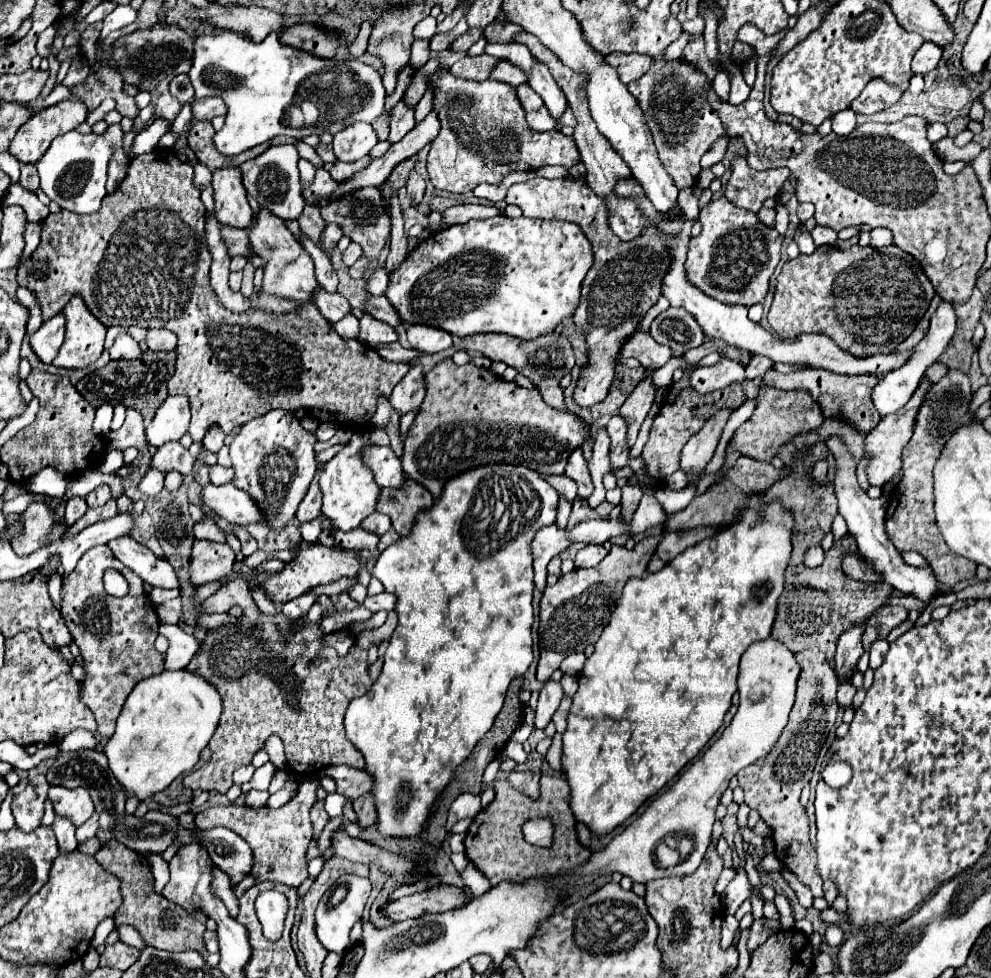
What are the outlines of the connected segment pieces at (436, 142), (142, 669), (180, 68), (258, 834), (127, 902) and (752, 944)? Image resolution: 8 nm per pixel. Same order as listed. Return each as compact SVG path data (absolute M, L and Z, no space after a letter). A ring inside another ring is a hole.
M439 71L429 79L429 83L435 87L433 109L439 113L439 121L441 121L441 133L437 139L433 139L429 159L427 159L429 179L435 185L435 189L465 193L465 191L473 191L479 183L501 183L501 179L509 171L531 171L543 165L563 165L571 169L571 165L579 163L579 149L573 137L567 137L561 131L553 131L553 129L545 133L535 133L527 125L525 111L521 109L517 93L511 85L493 79L475 83L475 81L457 79L451 73L441 75Z
M97 545L83 553L79 565L65 577L61 615L65 615L65 625L69 627L73 641L81 649L83 657L85 679L79 683L81 701L93 711L101 737L111 739L121 707L137 681L161 673L165 667L165 655L159 653L153 645L159 635L159 619L155 607L143 591L143 579L131 573L131 569L127 569L119 559L115 559L107 545ZM105 569L117 569L123 573L123 577L129 581L127 597L117 599L105 593Z
M157 21L149 29L141 29L139 33L129 33L127 37L119 37L115 45L111 45L111 65L123 73L123 81L137 87L139 91L147 91L151 95L151 103L155 105L157 119L171 119L169 127L173 125L175 117L181 111L181 103L177 103L169 95L169 83L173 77L187 73L191 69L191 55L195 49L195 33L185 31L179 25L169 25Z
M313 775L309 781L303 781L299 785L297 797L279 809L269 809L269 807L249 809L249 807L239 807L239 805L209 807L195 815L195 825L197 829L227 827L235 831L243 841L247 841L249 847L253 849L253 867L251 867L249 877L253 877L255 883L275 881L275 883L283 883L289 887L299 887L309 877L307 861L305 861L305 851L311 841L309 809L317 801L317 789L321 787L319 781L321 781L319 775Z
M109 841L103 845L97 853L95 859L109 871L115 873L121 879L121 895L123 903L115 911L115 925L133 925L143 941L151 947L165 949L165 951L197 951L205 953L205 921L207 915L203 911L187 911L181 905L175 905L173 901L167 901L161 893L155 891L155 879L151 873L149 863L145 863L145 855L135 853L133 849L127 849L119 841Z
M755 921L749 931L751 931L751 935L749 935L749 941L747 941L747 949L749 949L749 953L753 953L761 943L767 941L771 931L761 921Z

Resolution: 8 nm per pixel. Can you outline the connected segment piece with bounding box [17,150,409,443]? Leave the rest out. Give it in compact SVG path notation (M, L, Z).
M153 152L131 159L121 187L103 199L97 213L77 215L59 211L49 213L41 223L41 243L29 259L19 263L17 281L37 295L43 307L43 319L59 313L73 295L81 295L89 311L105 327L137 325L171 329L179 337L179 343L175 349L175 373L167 381L167 389L169 393L189 395L189 435L195 443L201 443L211 425L219 425L225 433L231 433L235 425L243 425L273 407L287 411L301 407L315 409L319 421L339 421L353 429L367 429L375 413L377 397L381 393L389 397L393 387L409 371L409 365L391 363L357 339L345 341L335 331L329 335L329 323L315 305L299 307L289 315L273 315L255 307L241 315L227 311L209 285L211 253L205 239L207 211L199 199L199 189L191 183L193 167L179 161L176 152Z

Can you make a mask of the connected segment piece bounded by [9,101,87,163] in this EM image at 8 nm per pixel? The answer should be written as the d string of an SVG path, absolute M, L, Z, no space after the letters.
M61 101L51 105L21 125L15 139L11 141L9 153L15 155L21 163L35 163L49 149L57 135L75 129L85 121L85 117L87 107L81 101Z

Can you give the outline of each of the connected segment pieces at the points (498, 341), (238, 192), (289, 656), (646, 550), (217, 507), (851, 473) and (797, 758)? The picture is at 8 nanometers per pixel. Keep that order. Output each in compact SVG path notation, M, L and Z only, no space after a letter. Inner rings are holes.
M559 331L537 337L533 341L515 339L515 337L503 335L503 333L479 333L479 335L471 335L471 337L453 337L453 345L457 349L465 349L465 351L479 351L493 361L505 361L507 365L515 367L521 375L529 377L537 385L537 389L541 391L547 405L551 405L555 409L565 409L565 395L563 395L563 389L559 387L559 379L563 377L563 373L573 369L575 357L571 351L571 343Z
M239 167L215 169L213 189L217 221L243 229L251 221L253 211L247 201L247 191L243 189Z
M281 613L277 617L263 615L261 623L257 623L257 625L243 615L241 623L221 625L221 627L213 629L207 635L207 639L203 641L197 655L187 665L187 669L203 675L219 689L219 693L223 697L223 715L219 719L219 727L217 727L213 739L209 743L209 749L213 753L207 763L207 769L205 769L205 765L201 765L199 769L191 771L183 779L185 787L189 787L193 791L195 789L201 789L201 791L215 789L219 793L227 793L227 789L231 787L233 771L239 769L241 765L251 763L255 751L263 749L263 743L271 733L281 737L281 741L285 745L287 769L295 775L313 775L331 765L349 765L355 769L363 769L363 765L365 765L363 755L355 749L355 745L351 745L351 741L347 741L347 737L343 733L343 717L345 717L347 705L355 697L365 695L373 685L373 681L367 675L367 651L363 651L359 647L351 647L345 657L339 657L335 649L321 647L323 633L319 629L319 621L305 625L295 635L291 633L291 623L293 621L285 619ZM281 633L285 633L287 643L281 643L281 637L279 637ZM311 659L315 659L317 663L313 667L307 667L307 663Z
M647 535L641 539L635 549L623 545L613 545L601 563L591 569L573 569L567 575L561 575L553 587L547 587L541 597L541 659L537 665L537 679L541 683L551 679L551 673L559 669L559 663L577 651L585 651L587 645L593 645L603 633L609 613L615 607L615 593L623 591L623 585L629 577L643 577L647 573L647 563L655 553L661 535Z
M225 483L219 487L207 485L203 489L203 501L231 523L247 525L263 521L263 513L255 505L255 499L249 493L243 493L243 489L237 489L233 483Z
M829 437L827 439L827 447L835 457L835 497L839 501L839 515L843 515L843 519L847 521L847 529L849 533L857 539L859 551L865 559L869 559L873 563L873 569L883 577L885 583L889 583L891 587L903 591L903 593L911 593L919 599L923 599L925 603L929 603L931 597L935 597L939 593L935 575L929 567L917 569L917 567L909 567L903 563L901 553L891 545L891 539L887 537L887 529L885 529L885 509L887 509L887 497L879 497L879 499L871 499L857 483L857 461L853 457L853 453L849 451L847 443L841 437Z
M805 649L795 657L801 665L801 675L797 681L797 697L789 715L789 723L783 729L773 751L767 757L755 761L753 765L741 769L737 777L739 785L745 791L745 803L755 809L761 819L773 829L771 839L775 843L775 855L783 861L789 871L799 877L801 883L805 883L813 891L813 897L821 897L823 879L815 871L817 853L809 843L809 821L805 809L799 803L799 795L805 783L811 779L819 751L829 735L829 729L835 723L839 709L835 699L839 681L823 651Z

